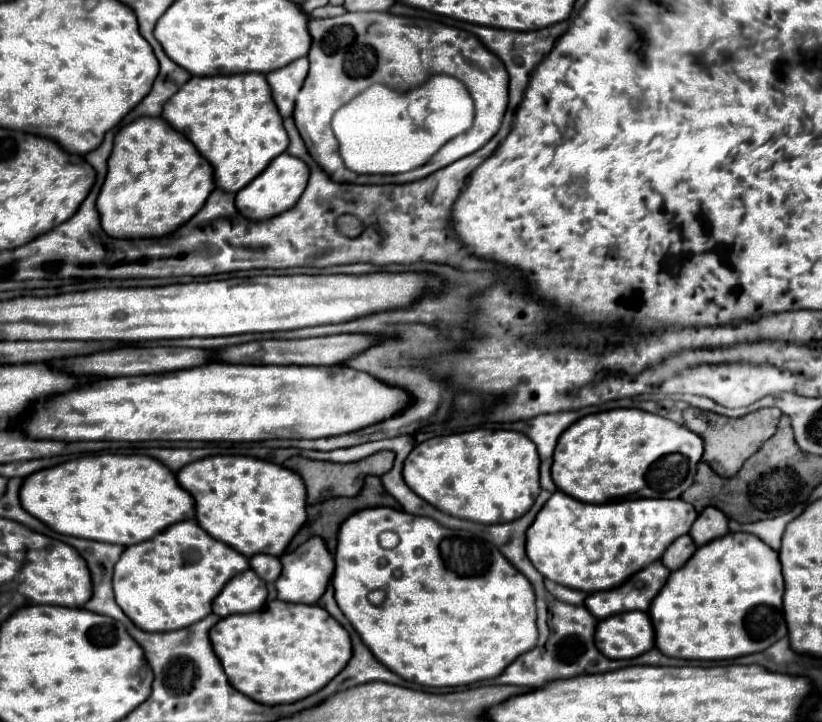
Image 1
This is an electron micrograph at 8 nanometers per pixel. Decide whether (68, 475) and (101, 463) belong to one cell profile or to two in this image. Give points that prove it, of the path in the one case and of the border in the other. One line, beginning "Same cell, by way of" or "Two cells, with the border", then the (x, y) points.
Same cell, by way of (89, 473)

